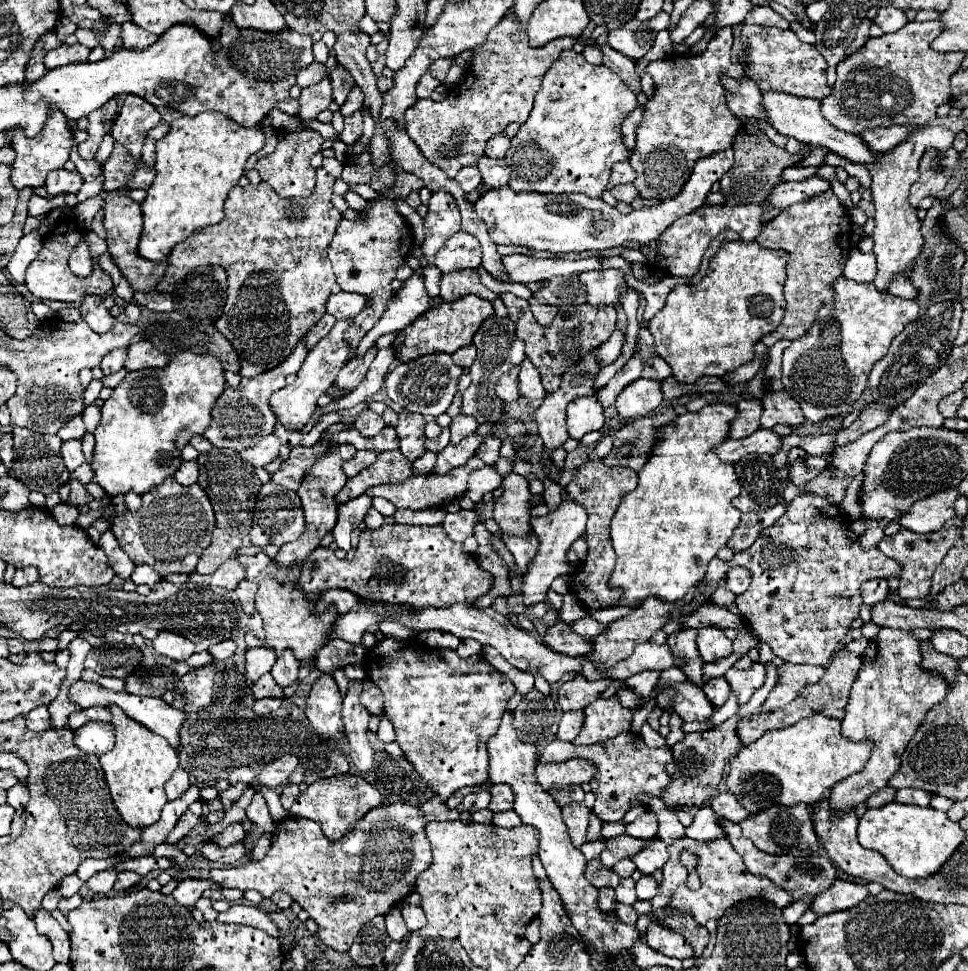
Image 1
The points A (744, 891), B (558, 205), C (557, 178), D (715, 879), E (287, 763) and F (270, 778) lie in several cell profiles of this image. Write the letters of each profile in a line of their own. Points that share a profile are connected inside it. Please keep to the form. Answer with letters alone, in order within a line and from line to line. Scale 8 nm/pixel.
A D
B
C
E F

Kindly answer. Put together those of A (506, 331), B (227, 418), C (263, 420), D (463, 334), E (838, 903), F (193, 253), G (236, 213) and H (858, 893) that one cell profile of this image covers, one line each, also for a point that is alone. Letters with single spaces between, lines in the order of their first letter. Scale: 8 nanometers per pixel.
A
B C
D
E H
F G

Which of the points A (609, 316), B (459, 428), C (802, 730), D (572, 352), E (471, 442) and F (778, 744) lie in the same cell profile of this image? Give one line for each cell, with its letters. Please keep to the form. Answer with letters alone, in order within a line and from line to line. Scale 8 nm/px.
A D
B
C F
E

